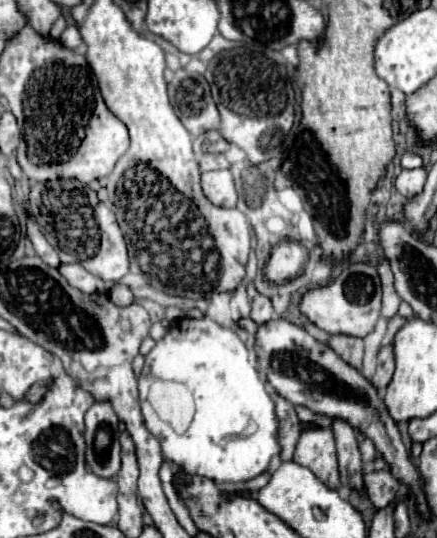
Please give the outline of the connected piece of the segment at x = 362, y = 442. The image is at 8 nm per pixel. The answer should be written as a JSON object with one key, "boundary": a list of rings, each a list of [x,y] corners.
{"boundary":[[[359,435],[357,441],[359,441],[359,451],[361,451],[361,457],[363,457],[363,463],[371,463],[375,459],[373,441],[369,437],[365,437],[365,435]]]}

